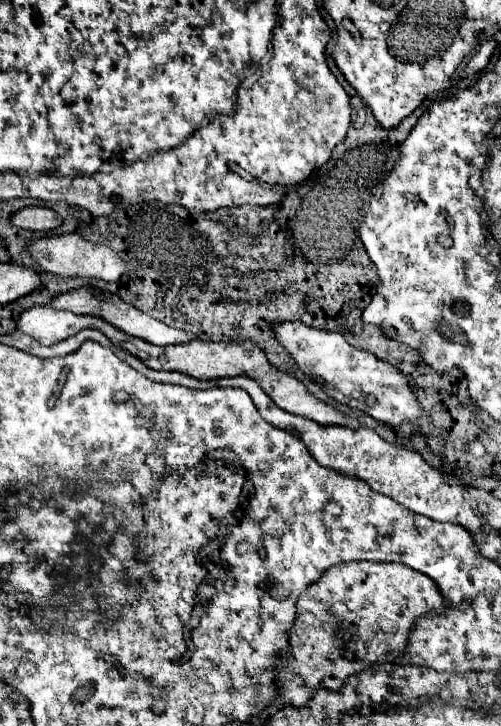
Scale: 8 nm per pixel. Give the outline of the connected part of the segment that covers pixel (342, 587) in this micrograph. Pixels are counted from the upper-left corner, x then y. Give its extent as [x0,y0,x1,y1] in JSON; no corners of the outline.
[275,562,447,708]

